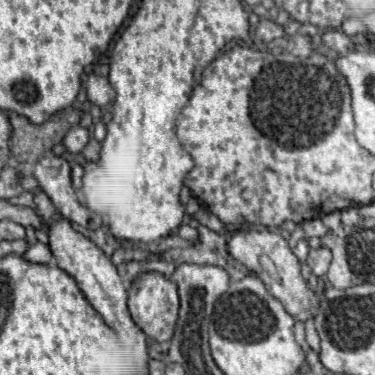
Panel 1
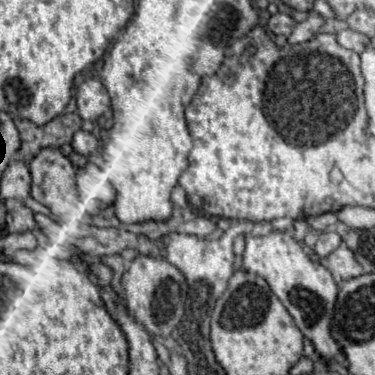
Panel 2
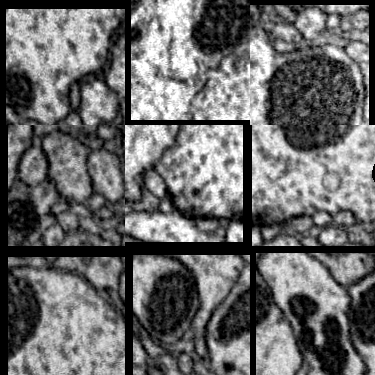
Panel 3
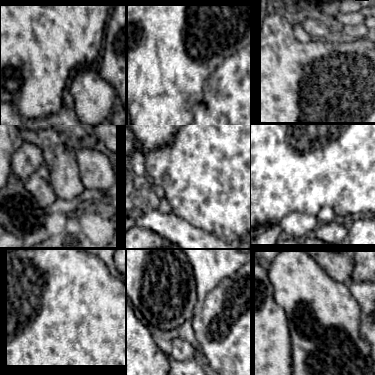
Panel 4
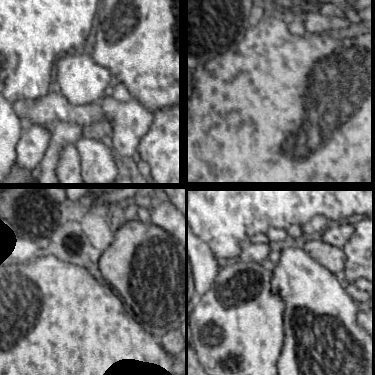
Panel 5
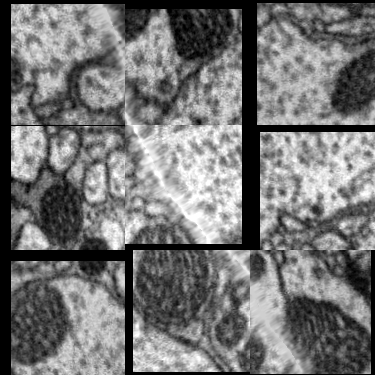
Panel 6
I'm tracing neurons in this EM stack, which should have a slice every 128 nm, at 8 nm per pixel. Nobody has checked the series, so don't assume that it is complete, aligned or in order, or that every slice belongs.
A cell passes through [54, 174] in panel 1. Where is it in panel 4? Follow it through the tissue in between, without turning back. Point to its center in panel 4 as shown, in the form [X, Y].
[60, 160]

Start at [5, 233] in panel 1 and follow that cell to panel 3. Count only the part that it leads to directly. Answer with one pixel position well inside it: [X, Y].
[43, 197]

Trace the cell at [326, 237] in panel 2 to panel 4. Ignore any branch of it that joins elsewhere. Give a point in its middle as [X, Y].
[329, 233]

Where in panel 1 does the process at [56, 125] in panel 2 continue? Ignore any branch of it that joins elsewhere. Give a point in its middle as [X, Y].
[30, 141]

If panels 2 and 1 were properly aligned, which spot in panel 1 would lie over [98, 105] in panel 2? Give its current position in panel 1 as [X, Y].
[101, 100]

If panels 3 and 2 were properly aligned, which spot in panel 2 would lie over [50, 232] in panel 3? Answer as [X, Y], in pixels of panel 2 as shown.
[42, 243]

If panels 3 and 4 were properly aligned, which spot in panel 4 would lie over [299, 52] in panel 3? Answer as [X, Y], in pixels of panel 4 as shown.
[313, 46]

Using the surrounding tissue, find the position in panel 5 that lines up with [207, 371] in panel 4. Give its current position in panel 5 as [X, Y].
[203, 374]

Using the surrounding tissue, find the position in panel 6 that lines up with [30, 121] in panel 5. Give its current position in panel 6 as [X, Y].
[54, 133]

